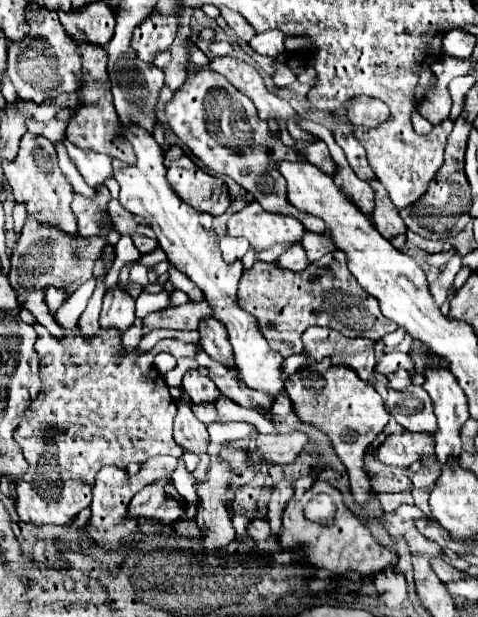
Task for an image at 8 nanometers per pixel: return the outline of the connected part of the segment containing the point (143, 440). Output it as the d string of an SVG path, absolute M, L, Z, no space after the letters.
M36 322L32 326L34 330L40 334L34 347L38 358L40 358L40 380L42 380L42 386L44 386L44 388L42 388L40 396L32 402L32 404L34 404L34 486L30 486L30 502L34 502L34 514L22 514L20 520L24 522L24 518L34 518L34 526L66 524L66 522L74 520L74 518L78 516L78 512L82 512L84 508L90 506L90 502L92 502L92 486L94 486L96 474L100 472L102 466L110 464L110 466L118 466L120 470L126 470L128 464L132 464L132 462L142 464L142 462L146 462L146 460L152 458L152 456L170 454L170 456L180 458L180 456L184 454L184 448L178 446L178 444L174 442L174 438L172 438L172 424L174 424L174 416L176 416L174 400L172 400L172 396L170 396L170 392L168 392L166 382L164 382L164 380L160 378L160 374L156 372L152 360L154 360L154 356L156 356L158 352L168 352L168 354L174 354L176 358L180 358L180 356L190 356L190 358L192 358L192 356L196 356L198 346L196 346L196 344L184 344L184 342L180 342L180 340L160 340L160 342L154 346L154 350L150 350L150 352L146 352L146 354L142 354L142 356L138 356L136 350L134 350L134 352L130 352L128 356L120 358L120 334L118 334L118 330L116 329L103 329L100 327L96 337L84 340L84 338L80 336L80 330L76 328L76 330L70 330L70 332L66 334L66 338L54 340L54 338L48 334L47 329L39 322Z

